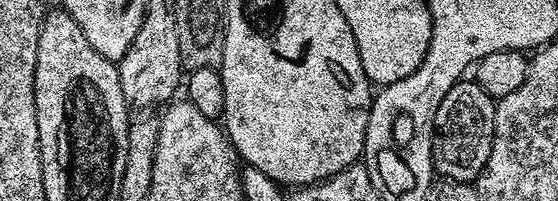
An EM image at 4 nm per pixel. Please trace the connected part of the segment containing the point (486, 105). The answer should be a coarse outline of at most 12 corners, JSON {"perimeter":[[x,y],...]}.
{"perimeter":[[475,81],[442,97],[432,166],[479,179],[494,141],[494,100]]}

